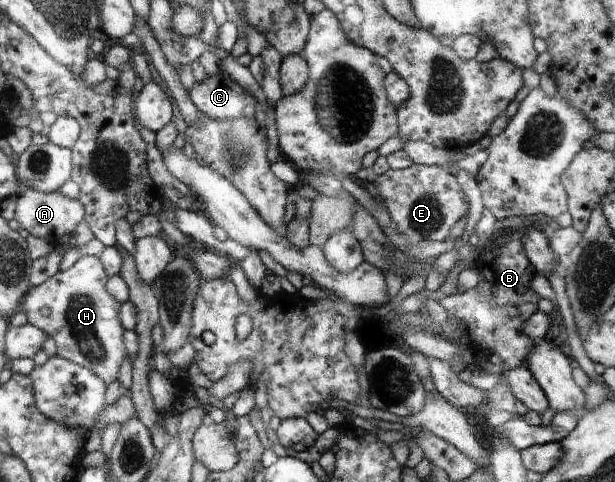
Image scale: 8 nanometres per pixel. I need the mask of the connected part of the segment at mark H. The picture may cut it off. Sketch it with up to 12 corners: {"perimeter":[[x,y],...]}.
{"perimeter":[[95,255],[26,294],[56,355],[117,380],[121,303]]}

